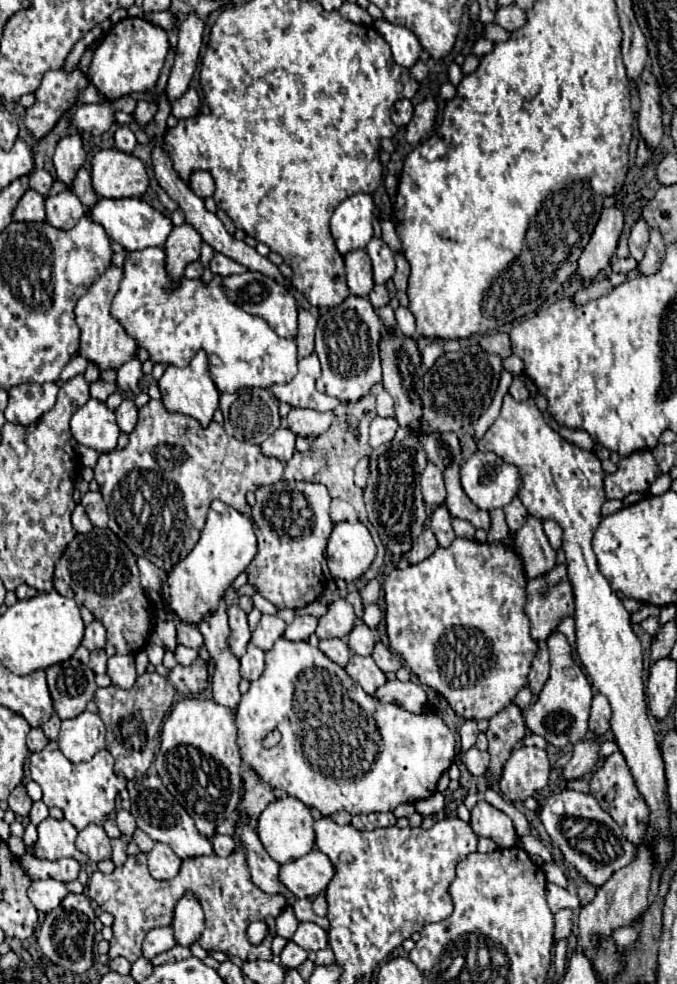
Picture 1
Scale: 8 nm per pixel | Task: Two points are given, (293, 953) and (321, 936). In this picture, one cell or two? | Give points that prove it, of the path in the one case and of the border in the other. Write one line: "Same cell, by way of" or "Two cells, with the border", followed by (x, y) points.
Two cells, with the border (292, 940), (295, 943), (297, 943), (299, 947), (302, 947), (303, 949), (305, 949), (305, 951), (308, 951), (310, 954)

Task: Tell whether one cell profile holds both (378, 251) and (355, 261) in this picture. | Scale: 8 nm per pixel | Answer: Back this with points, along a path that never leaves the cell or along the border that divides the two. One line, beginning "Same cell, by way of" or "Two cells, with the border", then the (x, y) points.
Two cells, with the border (364, 249), (371, 258), (374, 273), (374, 282), (376, 284)

